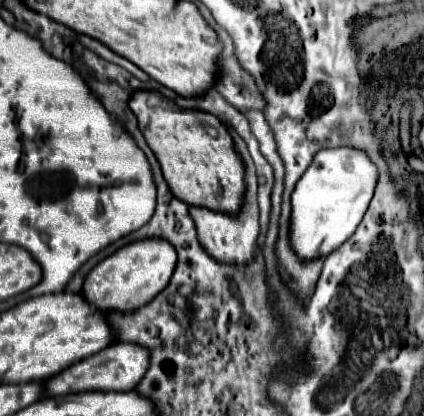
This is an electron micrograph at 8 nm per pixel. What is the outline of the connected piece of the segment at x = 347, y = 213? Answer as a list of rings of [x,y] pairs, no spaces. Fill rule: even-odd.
[[[339,146],[319,150],[315,154],[311,166],[297,182],[291,196],[291,244],[299,258],[311,260],[317,256],[327,256],[357,230],[373,198],[377,178],[379,170],[365,150]]]

